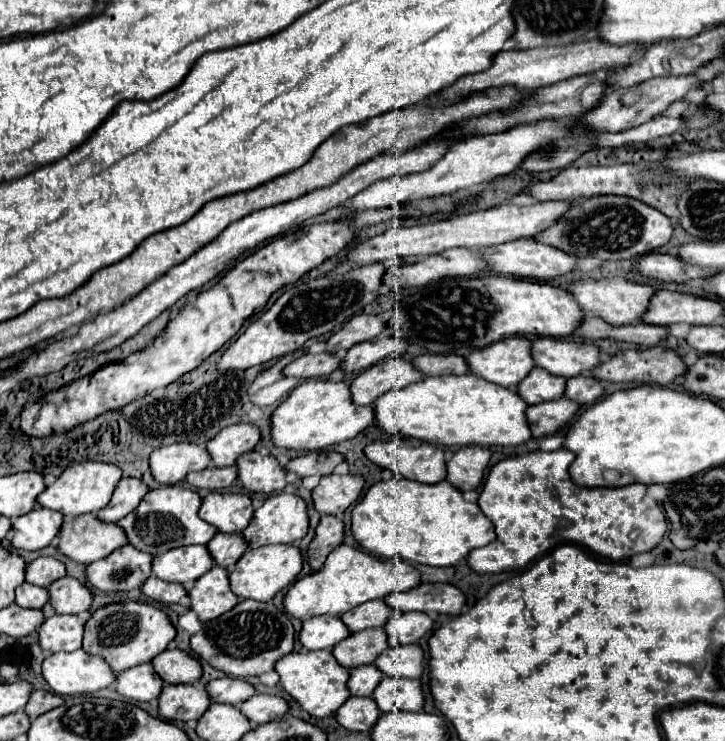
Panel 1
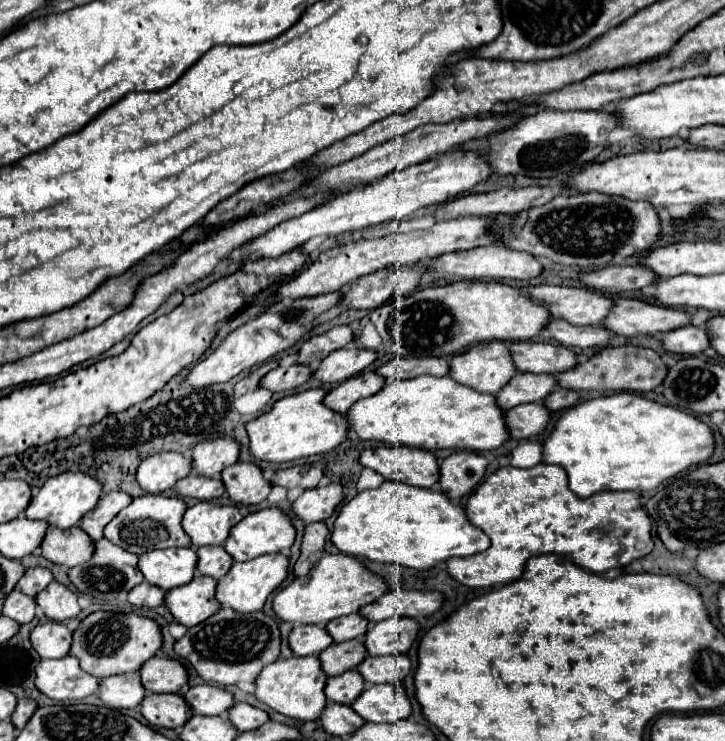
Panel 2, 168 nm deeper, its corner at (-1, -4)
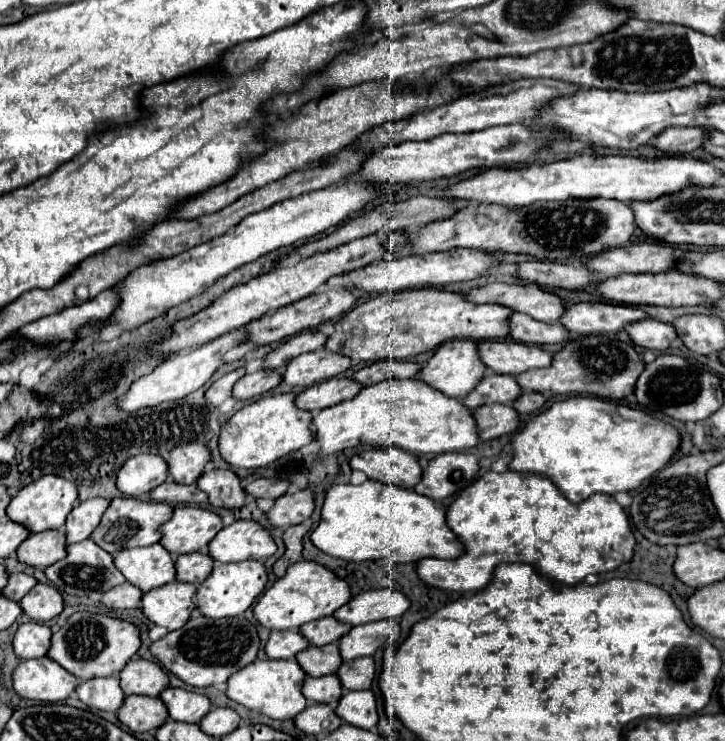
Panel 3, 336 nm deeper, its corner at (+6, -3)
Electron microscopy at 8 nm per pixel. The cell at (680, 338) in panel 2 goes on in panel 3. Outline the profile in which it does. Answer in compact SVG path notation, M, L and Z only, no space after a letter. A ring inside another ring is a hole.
M641 319L641 321L629 323L625 325L625 333L633 341L633 345L643 349L657 349L657 351L669 349L671 341L677 337L671 325L655 319Z

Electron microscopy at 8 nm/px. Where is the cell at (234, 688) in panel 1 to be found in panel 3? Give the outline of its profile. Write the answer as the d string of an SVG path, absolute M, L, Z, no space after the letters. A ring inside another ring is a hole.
M167 687L165 691L161 691L159 699L167 705L169 717L183 723L199 723L211 709L211 701L205 695L185 689Z

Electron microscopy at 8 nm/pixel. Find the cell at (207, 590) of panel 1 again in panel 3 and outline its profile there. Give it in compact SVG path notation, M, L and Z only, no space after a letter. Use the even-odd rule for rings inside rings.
M171 581L163 587L151 589L149 593L143 593L141 609L151 623L165 627L167 631L175 631L187 623L191 611L195 609L193 595L195 585Z

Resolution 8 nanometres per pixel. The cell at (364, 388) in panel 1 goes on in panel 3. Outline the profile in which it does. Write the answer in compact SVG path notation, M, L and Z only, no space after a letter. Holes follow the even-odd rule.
M333 377L329 381L321 381L317 385L311 385L307 387L305 391L301 391L297 397L295 397L295 405L305 409L305 411L311 411L311 413L317 413L325 407L331 407L331 405L337 405L341 401L347 401L351 397L355 397L357 393L361 391L361 385L347 379L347 377Z

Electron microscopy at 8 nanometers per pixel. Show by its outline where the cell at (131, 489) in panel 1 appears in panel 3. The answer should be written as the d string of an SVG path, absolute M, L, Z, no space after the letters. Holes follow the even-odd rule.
M95 497L95 499L87 499L83 503L77 503L65 523L67 545L87 539L91 535L91 531L99 525L101 515L105 513L107 507L109 507L109 499L103 499L103 497Z

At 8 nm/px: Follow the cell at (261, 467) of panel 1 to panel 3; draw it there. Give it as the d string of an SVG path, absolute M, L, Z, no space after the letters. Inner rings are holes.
M209 469L197 479L197 487L207 493L213 507L237 509L247 503L247 493L241 487L241 479L229 469Z

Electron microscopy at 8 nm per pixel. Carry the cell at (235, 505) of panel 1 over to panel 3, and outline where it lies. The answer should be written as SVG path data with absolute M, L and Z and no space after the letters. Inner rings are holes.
M177 507L173 517L159 529L161 545L175 557L197 551L205 553L209 541L221 527L221 517L213 511L201 507Z

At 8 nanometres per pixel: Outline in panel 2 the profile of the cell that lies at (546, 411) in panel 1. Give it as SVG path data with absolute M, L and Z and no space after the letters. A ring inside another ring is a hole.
M524 404L512 410L506 410L506 424L508 432L516 440L532 438L546 430L550 422L550 410L544 404Z

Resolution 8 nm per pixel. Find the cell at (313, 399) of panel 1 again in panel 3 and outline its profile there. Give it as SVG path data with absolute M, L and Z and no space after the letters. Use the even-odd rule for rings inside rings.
M295 393L269 395L233 413L233 417L225 425L221 425L221 433L219 433L221 459L233 467L257 469L277 461L279 457L291 451L297 451L309 445L313 441L311 413L297 409L293 399L295 399Z

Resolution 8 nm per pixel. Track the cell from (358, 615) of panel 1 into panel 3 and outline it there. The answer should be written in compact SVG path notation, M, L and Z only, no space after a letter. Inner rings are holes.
M325 617L325 619L317 619L311 623L301 625L299 633L309 641L309 645L321 647L333 641L339 641L343 635L349 633L349 625L347 623L339 623L335 621L335 617Z

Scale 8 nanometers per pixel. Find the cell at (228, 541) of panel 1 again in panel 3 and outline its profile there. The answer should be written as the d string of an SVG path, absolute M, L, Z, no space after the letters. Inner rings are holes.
M189 553L189 555L179 555L175 561L175 573L177 581L181 583L193 583L199 585L209 577L213 569L213 559L205 553Z

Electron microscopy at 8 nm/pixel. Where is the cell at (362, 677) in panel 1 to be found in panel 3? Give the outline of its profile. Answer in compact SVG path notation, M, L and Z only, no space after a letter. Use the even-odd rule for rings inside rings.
M325 675L325 677L307 677L301 693L311 703L325 703L335 707L343 695L343 689L335 675Z

